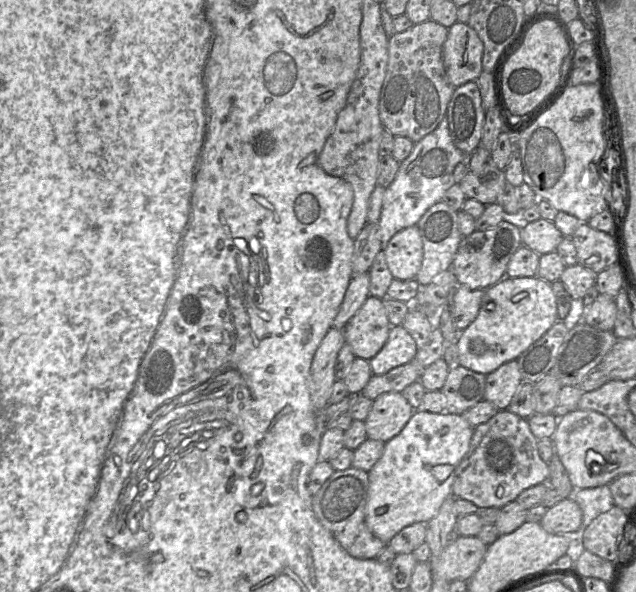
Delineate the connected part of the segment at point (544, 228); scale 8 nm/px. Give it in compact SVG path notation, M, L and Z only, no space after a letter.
M540 218L530 223L520 223L522 245L539 255L556 251L564 235L556 227L554 221Z

